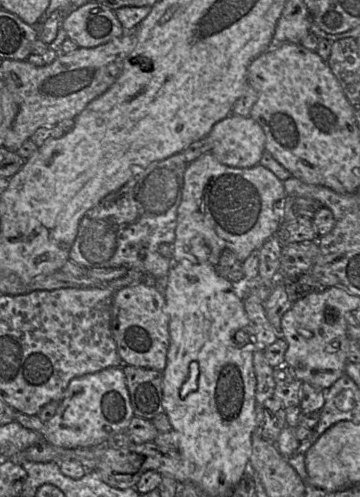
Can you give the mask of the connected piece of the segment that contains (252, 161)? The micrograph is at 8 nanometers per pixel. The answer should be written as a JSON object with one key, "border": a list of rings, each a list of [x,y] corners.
{"border":[[[230,114],[217,122],[207,136],[211,141],[211,153],[230,167],[256,166],[266,151],[265,132],[250,116]]]}

